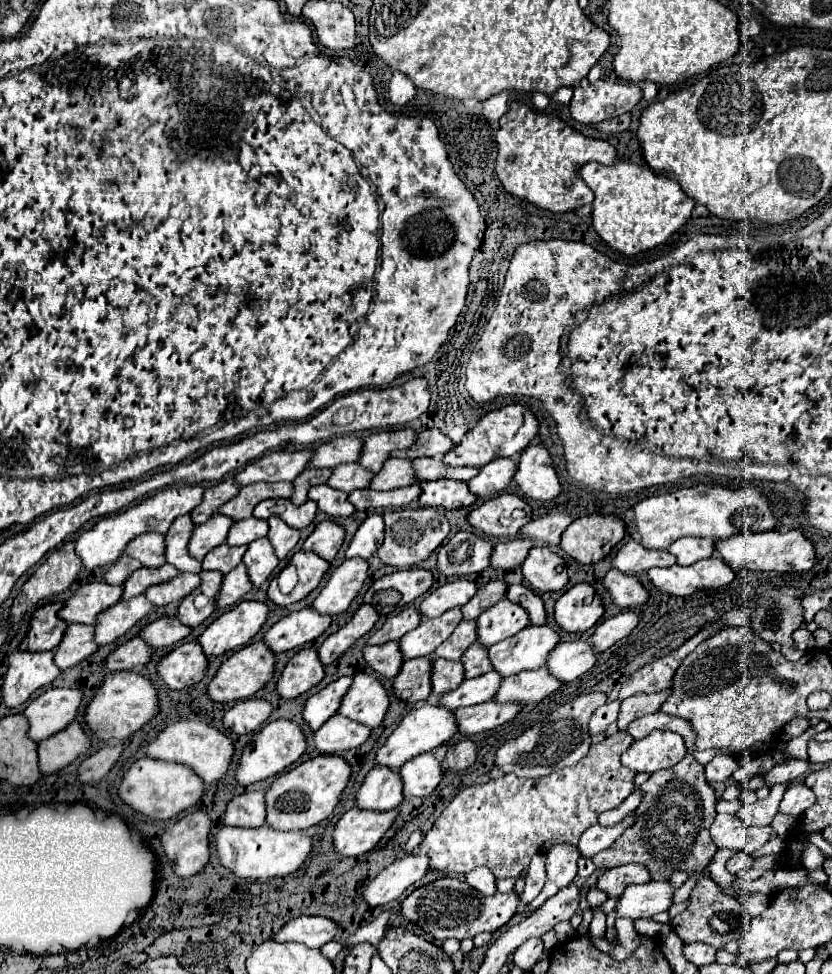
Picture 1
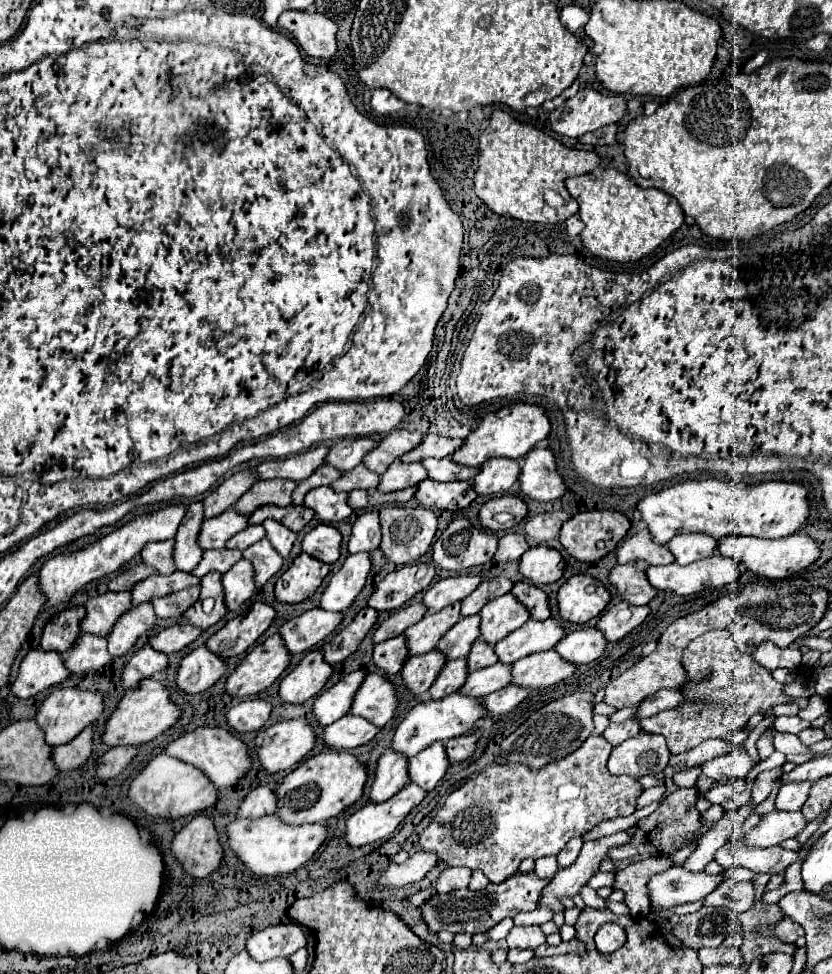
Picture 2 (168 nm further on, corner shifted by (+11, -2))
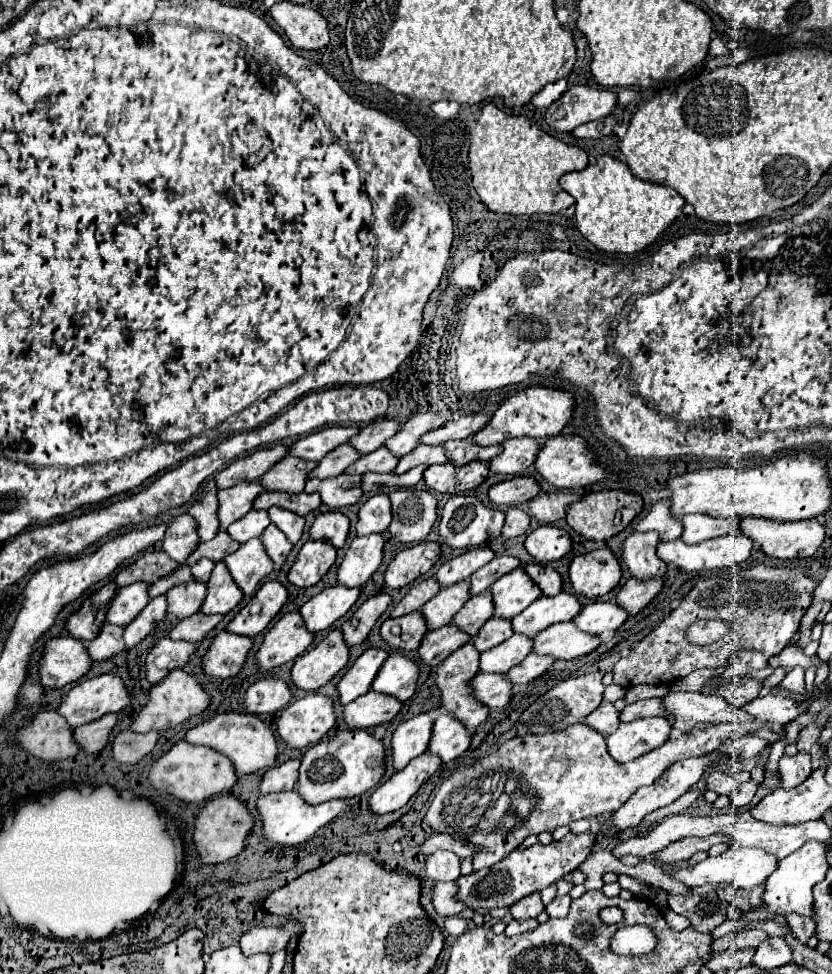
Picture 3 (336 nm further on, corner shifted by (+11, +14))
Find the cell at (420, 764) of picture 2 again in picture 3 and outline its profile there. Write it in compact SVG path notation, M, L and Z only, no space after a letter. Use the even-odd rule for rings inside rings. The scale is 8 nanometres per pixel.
M442 712L434 722L434 736L430 740L428 750L436 752L442 762L450 762L470 748L472 736L472 730L460 724L458 718L448 712Z

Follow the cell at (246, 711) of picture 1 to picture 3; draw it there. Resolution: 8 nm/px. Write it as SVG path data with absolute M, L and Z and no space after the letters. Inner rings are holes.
M264 678L246 692L246 708L258 716L270 716L292 700L290 686L282 678Z

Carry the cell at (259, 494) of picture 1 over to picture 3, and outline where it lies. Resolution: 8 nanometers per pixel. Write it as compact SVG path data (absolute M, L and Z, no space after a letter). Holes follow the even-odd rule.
M288 456L280 460L272 468L272 472L266 472L260 482L264 484L266 490L280 490L288 494L300 494L304 490L304 484L310 476L310 472L316 468L316 462L306 462L296 456Z

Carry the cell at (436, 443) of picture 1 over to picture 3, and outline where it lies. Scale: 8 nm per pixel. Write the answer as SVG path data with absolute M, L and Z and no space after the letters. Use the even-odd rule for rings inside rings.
M468 414L460 420L448 422L444 428L438 428L436 432L428 432L428 436L422 436L422 444L444 444L446 440L462 440L474 436L478 430L482 430L488 424L488 414Z

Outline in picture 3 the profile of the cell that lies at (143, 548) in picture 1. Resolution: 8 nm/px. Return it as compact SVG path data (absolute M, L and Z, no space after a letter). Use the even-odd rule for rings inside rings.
M182 514L182 516L174 518L174 522L168 526L166 536L162 540L164 552L184 564L186 558L200 544L200 536L198 536L196 528L198 528L198 524L196 524L196 520L192 520L190 514Z

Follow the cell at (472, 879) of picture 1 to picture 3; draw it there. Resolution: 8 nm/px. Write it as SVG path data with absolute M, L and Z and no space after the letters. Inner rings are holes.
M434 852L426 858L426 874L432 880L458 880L460 878L460 858L454 852Z

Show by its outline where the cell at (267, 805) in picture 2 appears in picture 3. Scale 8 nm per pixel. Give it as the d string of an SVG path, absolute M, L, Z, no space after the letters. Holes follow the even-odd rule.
M294 758L294 760L280 764L280 766L270 768L262 778L260 794L294 790L296 782L298 782L298 768L300 768L300 758Z

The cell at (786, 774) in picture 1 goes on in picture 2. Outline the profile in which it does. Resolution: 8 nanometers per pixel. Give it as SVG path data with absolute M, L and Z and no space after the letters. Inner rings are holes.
M782 766L772 768L772 770L764 770L756 776L754 786L752 786L752 802L762 802L770 796L776 780L782 776Z

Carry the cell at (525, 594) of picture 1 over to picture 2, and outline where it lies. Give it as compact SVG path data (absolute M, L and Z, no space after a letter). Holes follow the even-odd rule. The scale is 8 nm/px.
M518 582L518 584L514 584L510 594L528 608L532 620L546 620L550 616L548 596L540 588L536 588L528 582Z

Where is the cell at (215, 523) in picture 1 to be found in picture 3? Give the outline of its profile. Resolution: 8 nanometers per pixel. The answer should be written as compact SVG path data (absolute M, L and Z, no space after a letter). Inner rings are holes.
M240 482L232 488L220 490L218 500L218 516L220 516L220 530L226 530L232 522L240 520L244 514L252 510L254 498L264 492L264 486L260 482Z

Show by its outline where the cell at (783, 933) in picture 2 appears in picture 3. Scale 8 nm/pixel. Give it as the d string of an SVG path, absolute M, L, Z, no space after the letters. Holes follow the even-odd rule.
M796 914L788 916L786 922L790 924L792 936L794 936L796 940L800 940L802 944L808 944L808 940L810 940L812 934L814 934L814 924L812 924L808 918L804 918L804 916L796 916Z

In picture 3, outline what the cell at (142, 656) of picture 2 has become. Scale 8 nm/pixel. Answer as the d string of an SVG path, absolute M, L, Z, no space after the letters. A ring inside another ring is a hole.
M162 638L158 644L150 650L146 658L148 668L148 680L152 684L162 682L170 670L182 668L188 664L188 660L196 654L196 646L190 642L178 642L172 638Z

